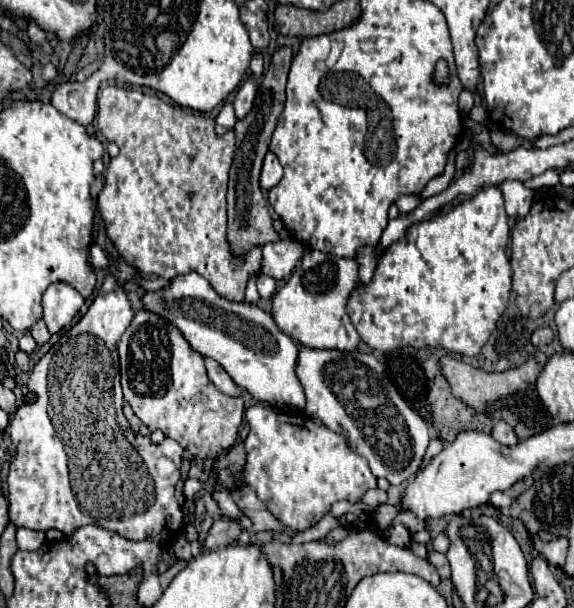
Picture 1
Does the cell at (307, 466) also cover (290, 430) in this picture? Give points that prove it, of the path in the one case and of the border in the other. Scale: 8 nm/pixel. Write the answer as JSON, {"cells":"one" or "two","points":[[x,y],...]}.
{"cells":"one","points":[[314,462],[293,446]]}

